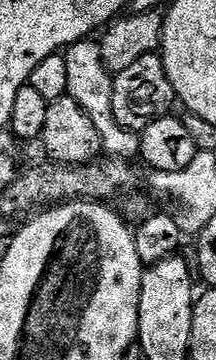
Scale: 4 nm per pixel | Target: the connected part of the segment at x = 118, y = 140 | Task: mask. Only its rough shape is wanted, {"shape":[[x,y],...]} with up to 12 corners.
{"shape":[[92,39],[68,47],[67,96],[112,159],[137,160],[139,136],[112,113],[113,74]]}

